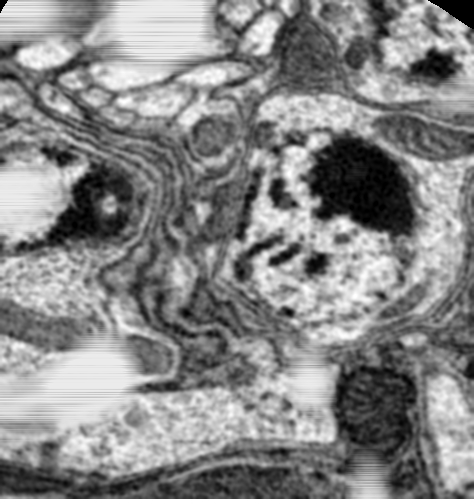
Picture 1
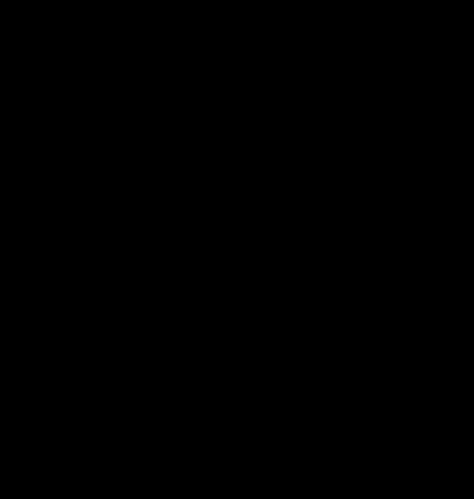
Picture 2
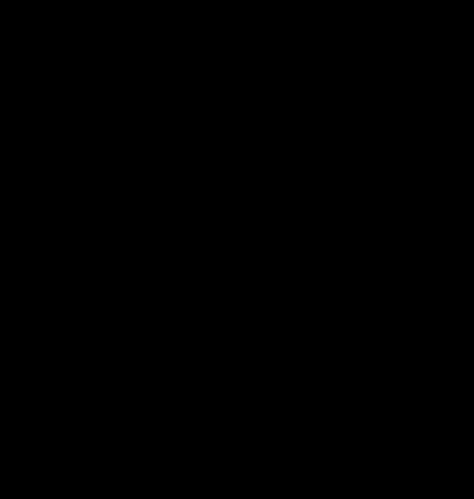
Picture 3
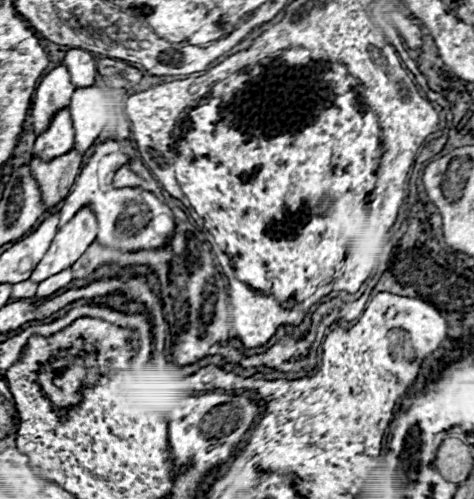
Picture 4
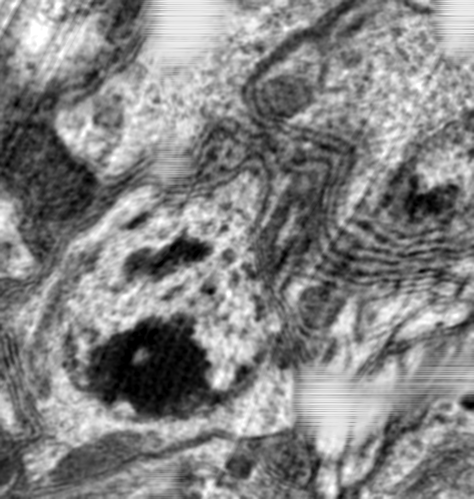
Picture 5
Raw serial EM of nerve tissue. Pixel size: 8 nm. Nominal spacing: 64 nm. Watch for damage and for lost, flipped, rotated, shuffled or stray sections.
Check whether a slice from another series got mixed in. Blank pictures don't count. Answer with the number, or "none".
none

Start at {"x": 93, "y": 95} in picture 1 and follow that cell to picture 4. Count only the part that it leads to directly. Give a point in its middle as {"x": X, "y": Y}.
{"x": 24, "y": 289}

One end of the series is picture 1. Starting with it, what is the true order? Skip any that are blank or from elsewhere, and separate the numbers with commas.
1, 5, 4

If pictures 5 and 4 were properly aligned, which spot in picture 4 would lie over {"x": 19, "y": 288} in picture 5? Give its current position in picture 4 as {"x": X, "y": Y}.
{"x": 426, "y": 150}

